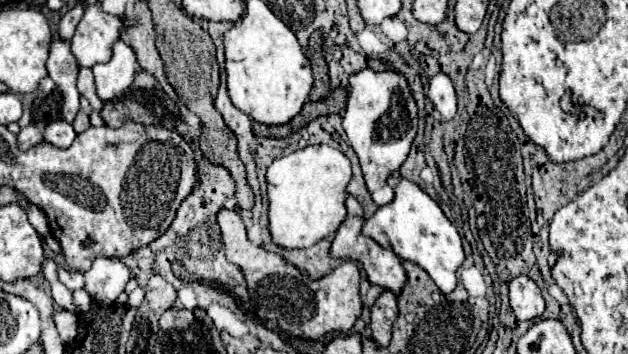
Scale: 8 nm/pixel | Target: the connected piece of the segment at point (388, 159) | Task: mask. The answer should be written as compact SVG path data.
M366 67L350 75L348 81L350 81L350 93L342 125L350 145L354 147L360 159L366 187L374 203L386 205L394 199L394 189L386 183L386 179L408 157L410 145L418 131L418 107L406 77L394 69L374 71L372 67Z

